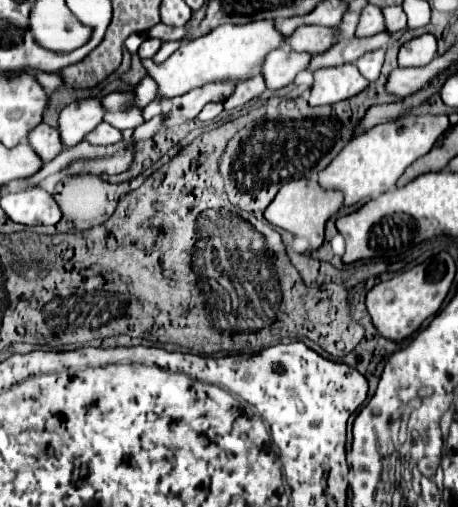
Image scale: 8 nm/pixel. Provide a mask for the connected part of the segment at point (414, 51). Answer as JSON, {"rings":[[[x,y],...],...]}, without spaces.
{"rings":[[[433,34],[417,36],[399,48],[399,66],[427,66],[437,56]]]}

